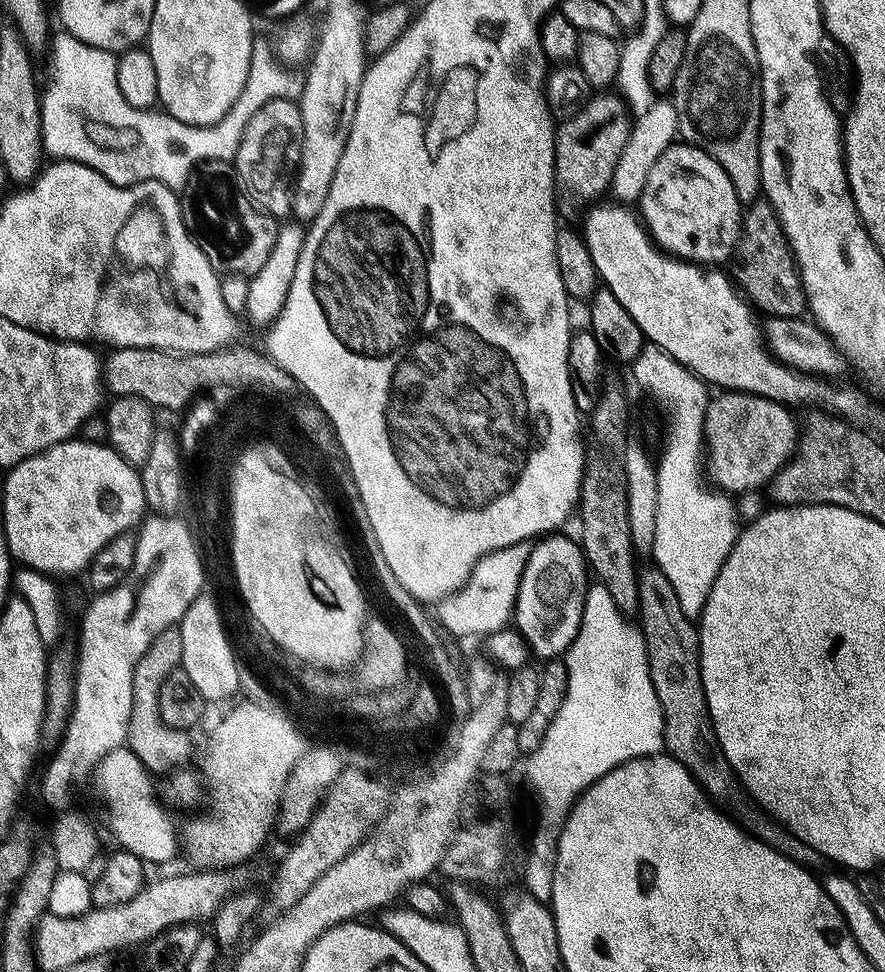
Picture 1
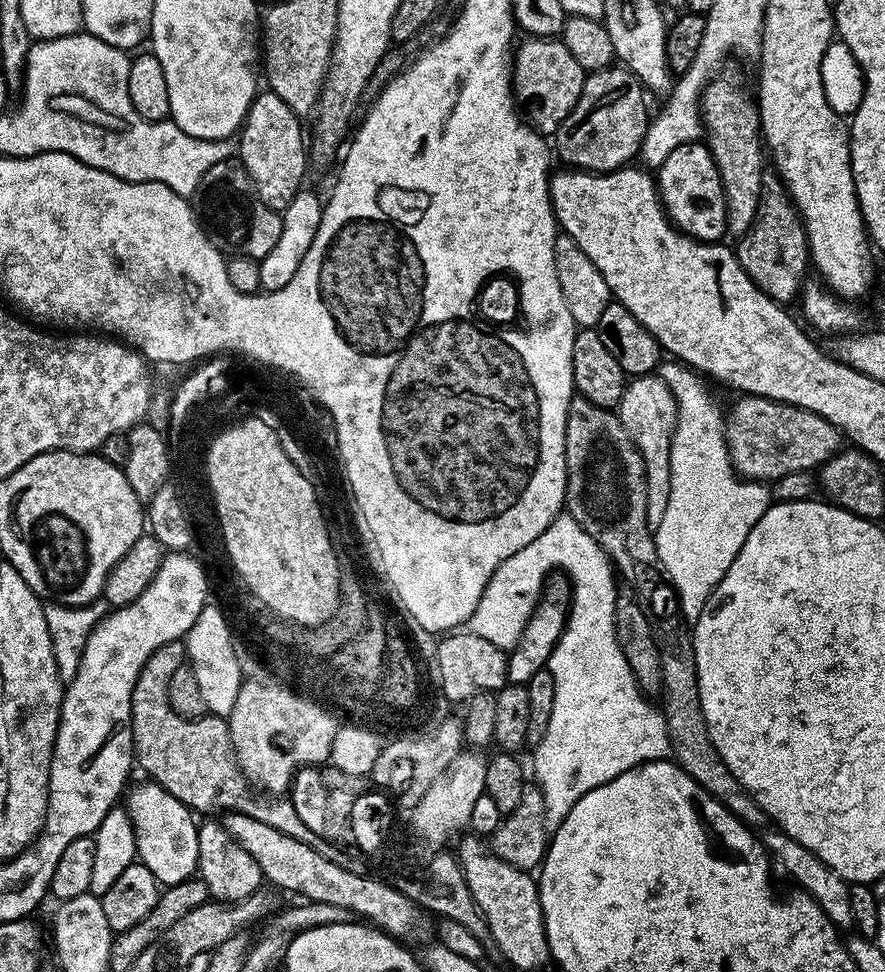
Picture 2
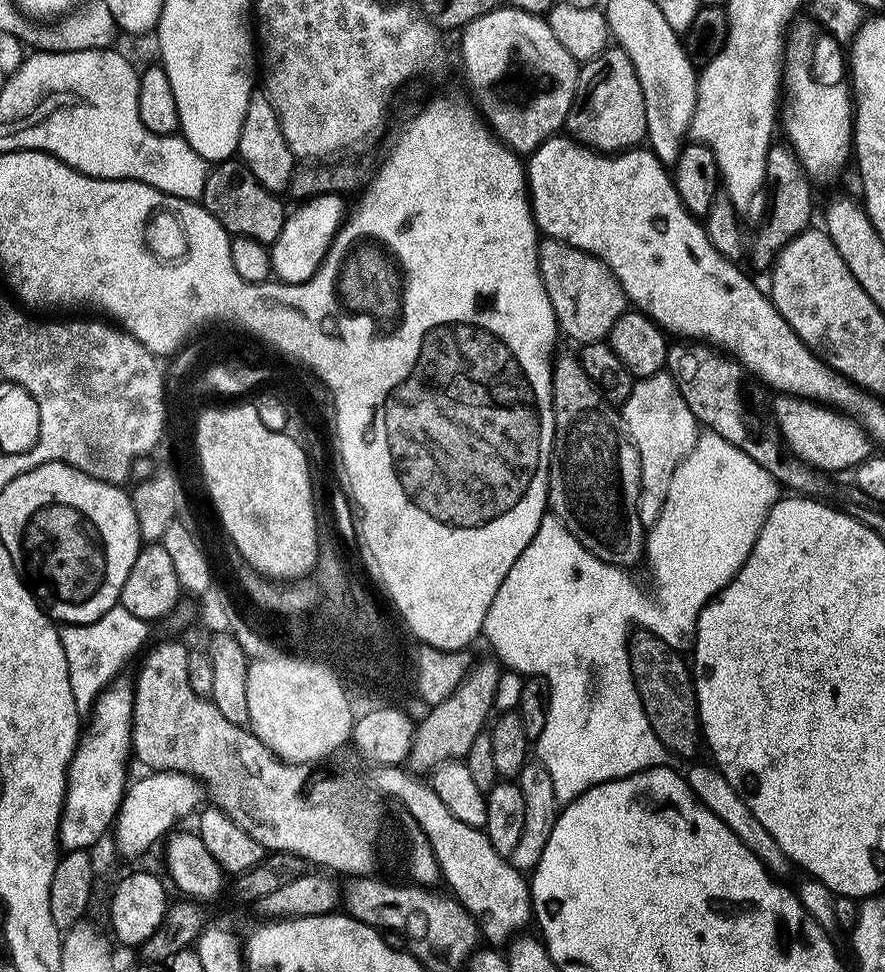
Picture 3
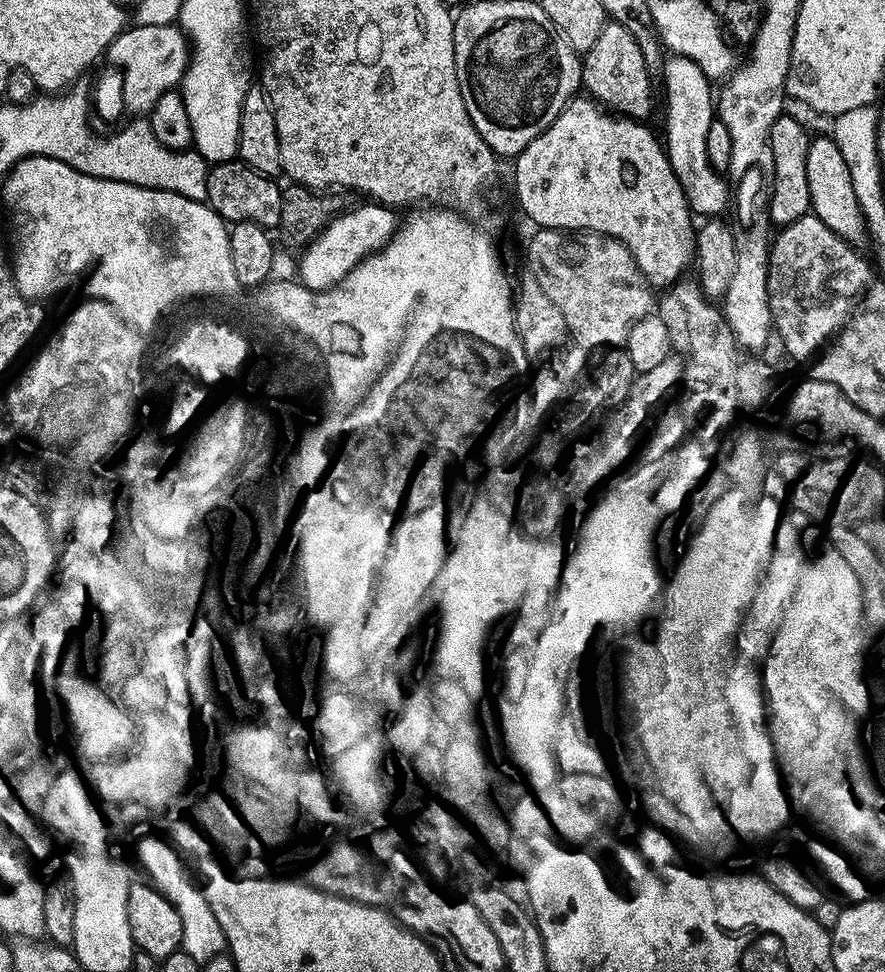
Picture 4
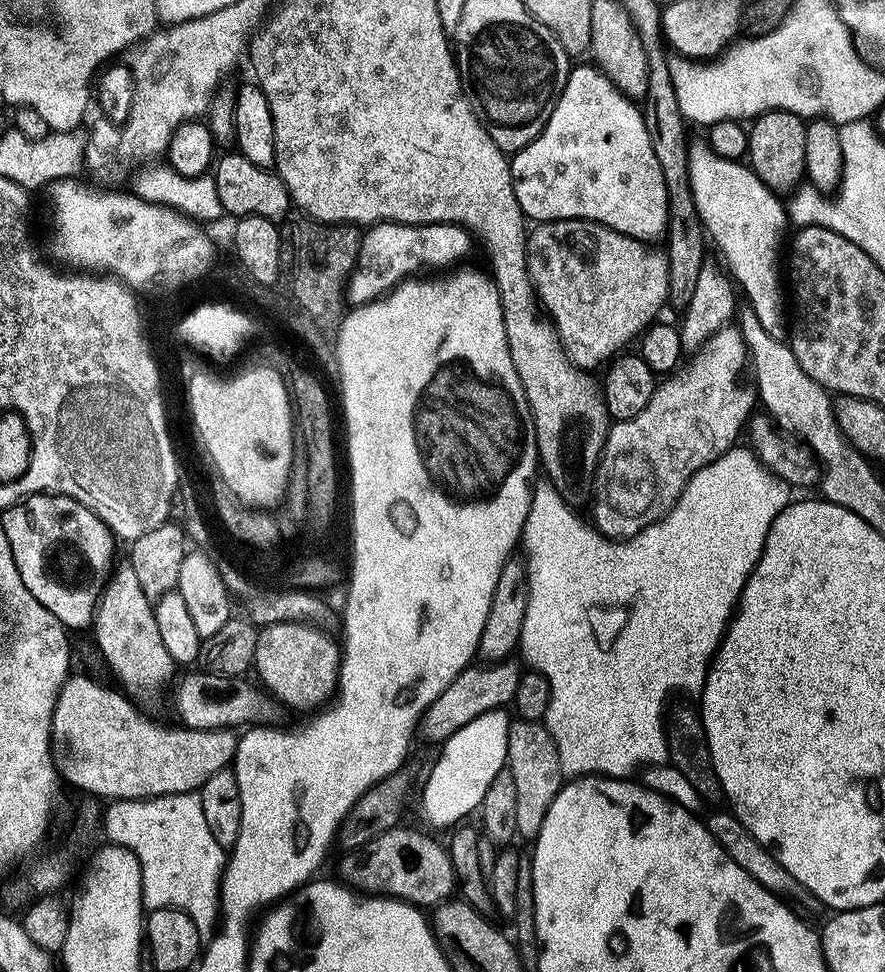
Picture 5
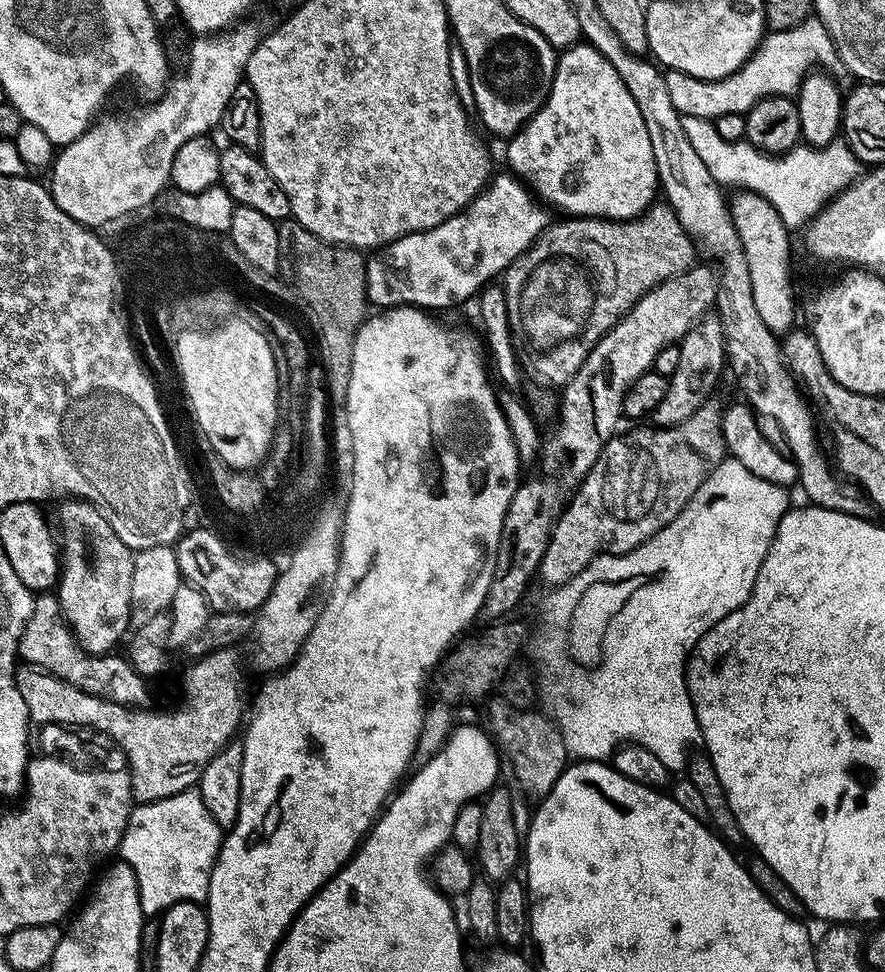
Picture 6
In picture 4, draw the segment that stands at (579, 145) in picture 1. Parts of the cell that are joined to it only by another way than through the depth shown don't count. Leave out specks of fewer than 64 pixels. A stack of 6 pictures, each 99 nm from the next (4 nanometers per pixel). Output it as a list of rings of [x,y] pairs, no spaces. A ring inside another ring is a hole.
[[[605,23],[604,29],[598,34],[598,42],[594,42],[594,46],[590,46],[590,50],[583,53],[578,80],[582,88],[588,91],[585,93],[609,113],[644,122],[652,112],[654,80],[648,74],[642,52],[625,23]]]

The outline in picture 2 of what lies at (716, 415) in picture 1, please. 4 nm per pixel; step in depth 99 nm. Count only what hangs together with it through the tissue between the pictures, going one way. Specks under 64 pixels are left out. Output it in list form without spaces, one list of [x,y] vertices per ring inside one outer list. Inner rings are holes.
[[[745,395],[726,412],[724,441],[728,443],[728,457],[732,459],[733,469],[745,480],[769,482],[768,480],[780,480],[791,472],[808,472],[811,468],[813,471],[841,451],[840,440],[842,441],[842,433],[830,422],[826,422],[826,418],[793,404],[767,400],[764,396]]]

